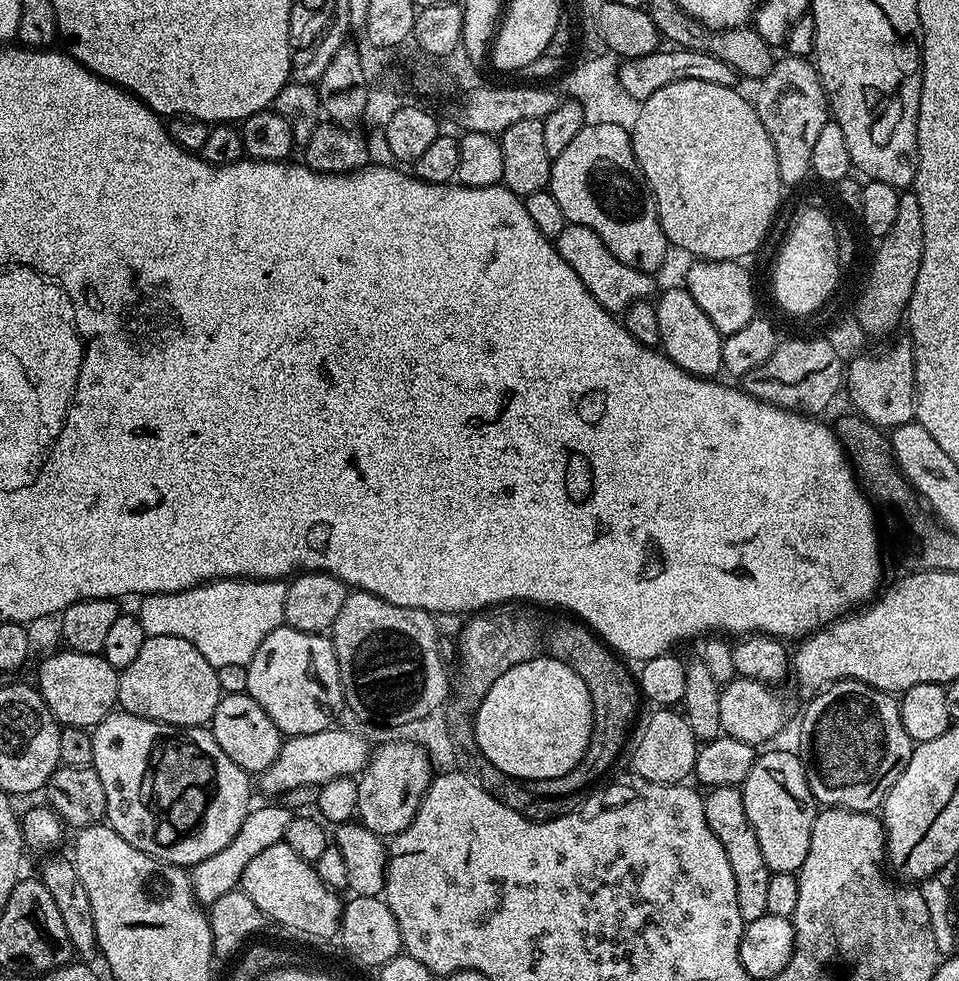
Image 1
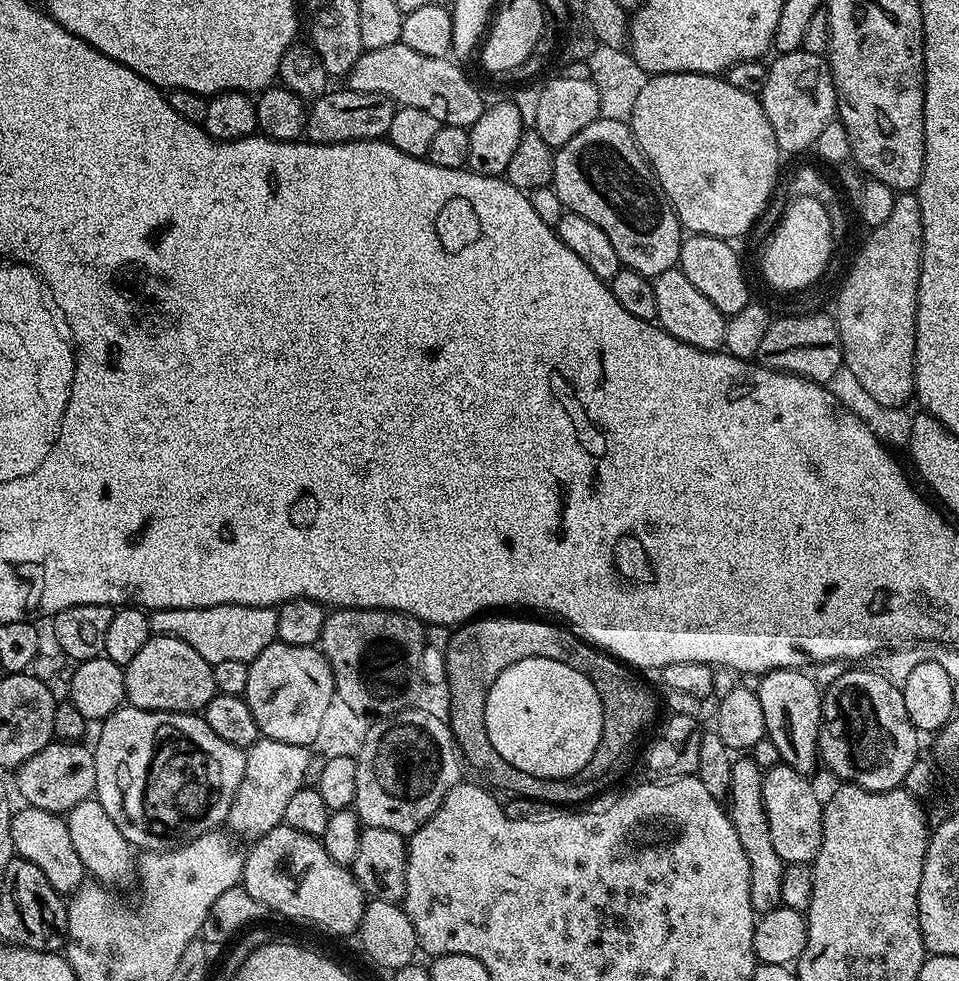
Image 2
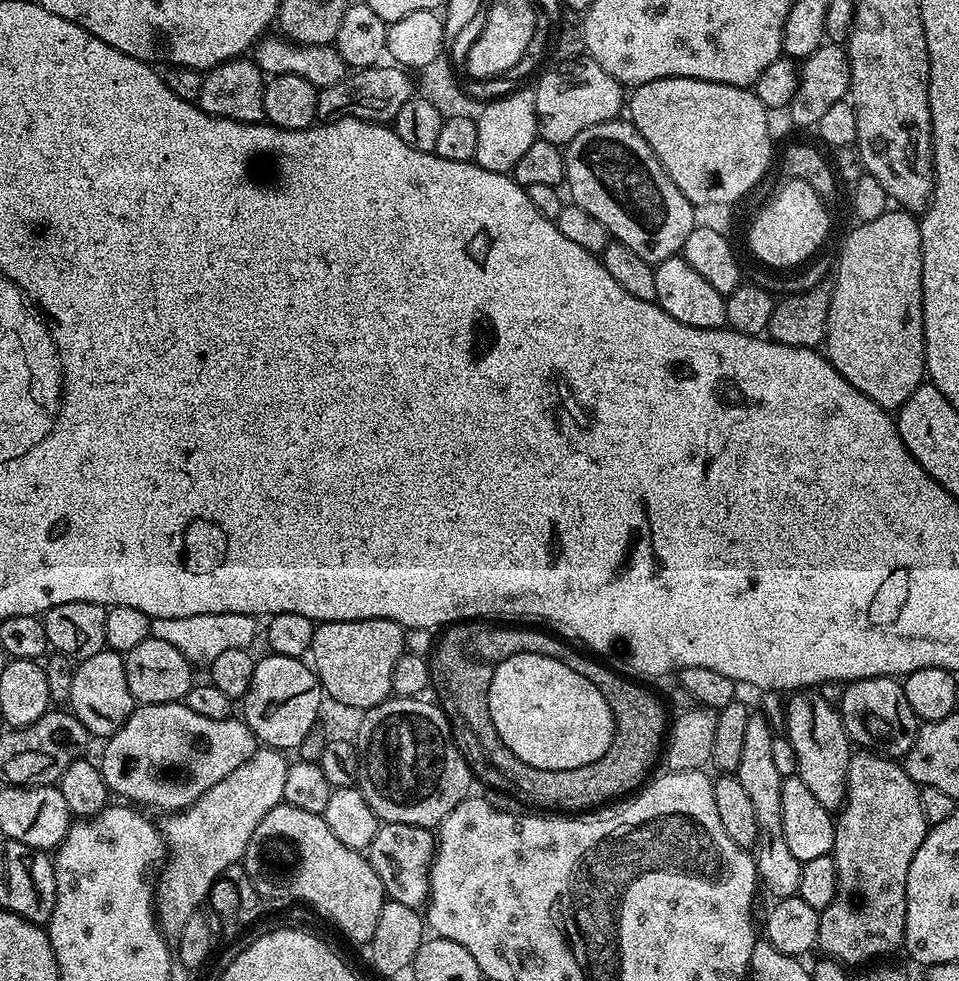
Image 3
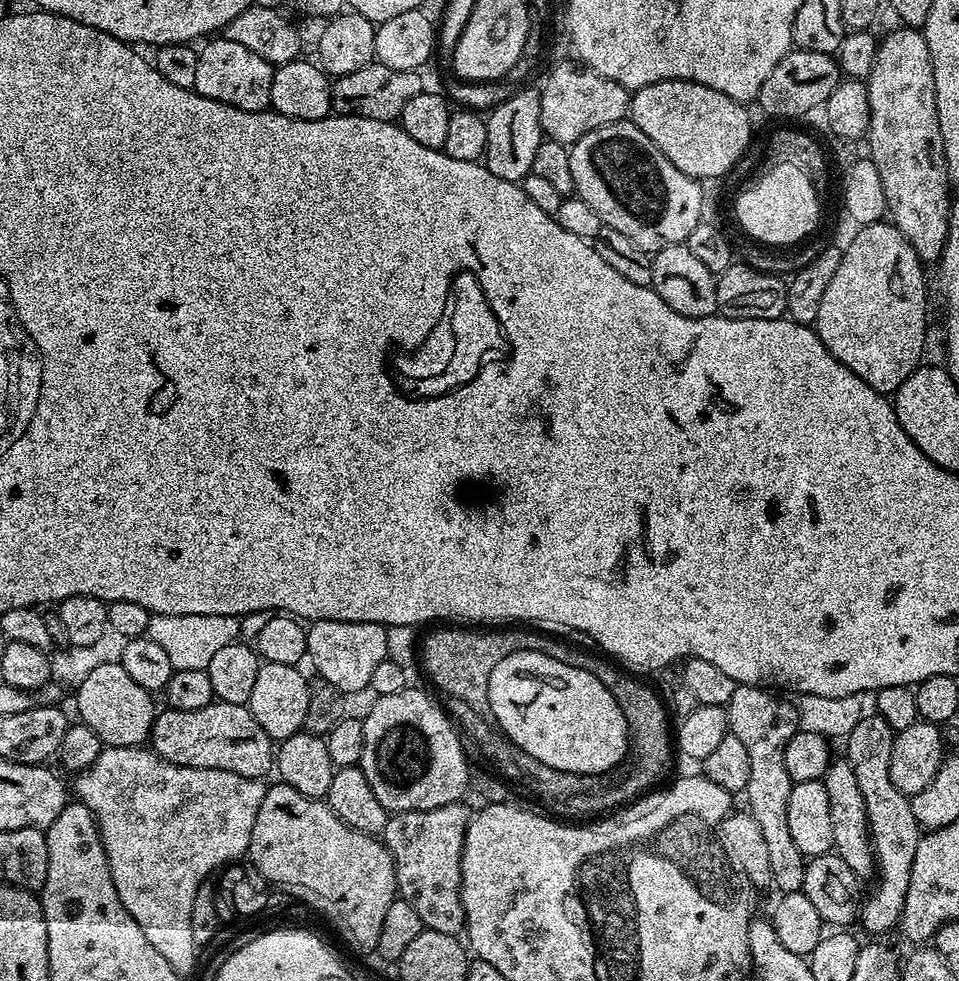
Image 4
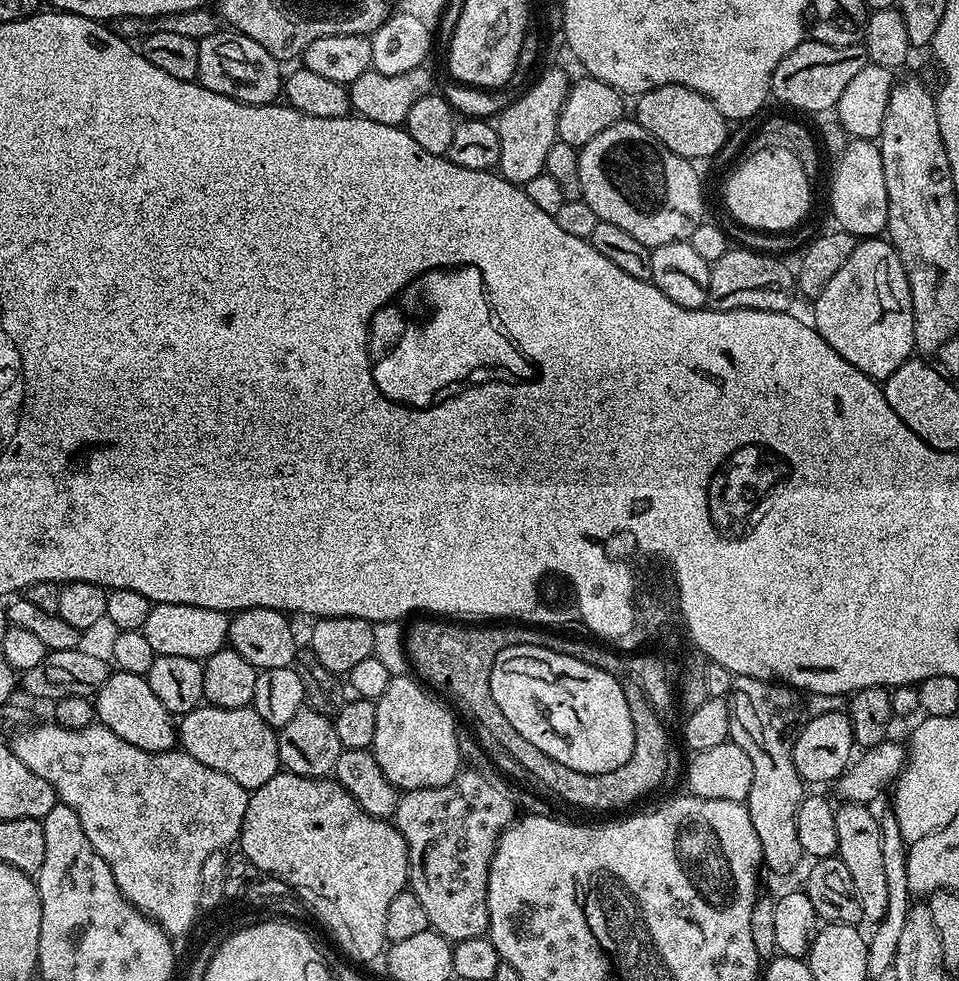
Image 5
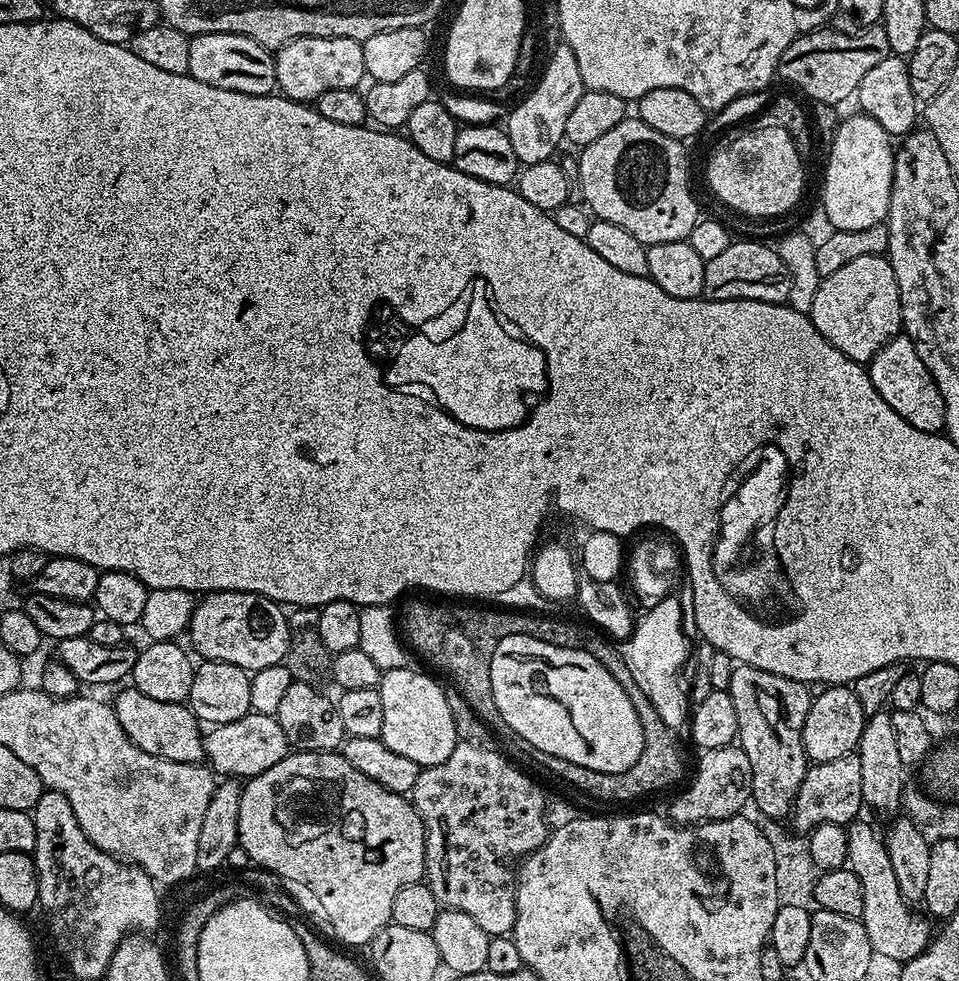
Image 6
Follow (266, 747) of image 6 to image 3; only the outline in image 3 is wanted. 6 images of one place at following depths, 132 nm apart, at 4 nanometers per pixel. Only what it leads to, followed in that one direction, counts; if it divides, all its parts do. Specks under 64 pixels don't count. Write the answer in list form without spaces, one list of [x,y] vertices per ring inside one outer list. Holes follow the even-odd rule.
[[[142,704],[133,707],[128,721],[107,737],[104,757],[98,760],[98,767],[104,776],[109,793],[118,795],[133,805],[149,804],[152,808],[161,808],[161,813],[175,814],[189,808],[214,782],[222,782],[226,774],[238,770],[246,758],[250,758],[258,747],[255,734],[243,719],[202,718],[202,714],[194,714],[183,704]]]

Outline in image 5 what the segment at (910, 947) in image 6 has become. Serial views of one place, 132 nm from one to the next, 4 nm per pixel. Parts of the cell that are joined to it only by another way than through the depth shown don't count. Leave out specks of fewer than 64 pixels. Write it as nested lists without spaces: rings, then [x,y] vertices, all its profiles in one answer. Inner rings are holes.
[[[844,802],[836,808],[834,823],[838,829],[836,855],[850,870],[854,878],[854,890],[858,890],[858,902],[862,902],[864,920],[880,921],[887,906],[886,877],[880,861],[880,821],[867,804]]]

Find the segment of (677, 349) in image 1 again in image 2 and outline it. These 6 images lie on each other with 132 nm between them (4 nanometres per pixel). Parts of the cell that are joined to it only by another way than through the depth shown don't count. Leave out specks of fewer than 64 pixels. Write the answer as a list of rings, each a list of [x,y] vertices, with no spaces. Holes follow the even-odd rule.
[[[677,266],[670,270],[662,270],[652,280],[654,286],[654,302],[658,306],[656,320],[659,327],[669,332],[675,340],[686,342],[698,350],[707,352],[719,352],[723,349],[724,339],[728,322],[725,316],[720,313],[718,306],[706,298],[694,285],[691,284],[690,278],[682,274],[682,270]]]

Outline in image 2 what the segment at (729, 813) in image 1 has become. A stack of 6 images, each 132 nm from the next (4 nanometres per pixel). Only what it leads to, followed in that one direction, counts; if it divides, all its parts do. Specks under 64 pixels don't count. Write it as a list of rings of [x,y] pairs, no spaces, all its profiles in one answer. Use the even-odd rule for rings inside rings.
[[[751,758],[733,759],[732,787],[730,791],[730,815],[732,825],[738,834],[738,842],[746,850],[746,858],[750,862],[750,902],[758,914],[763,914],[781,907],[780,899],[784,891],[785,862],[778,858],[778,850],[774,850],[774,841],[770,838],[770,822],[766,818],[766,806],[762,786],[764,785],[764,772]]]

